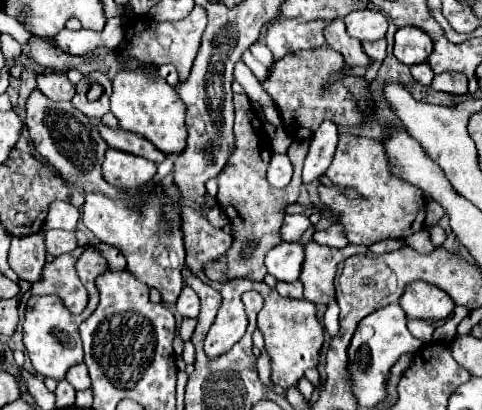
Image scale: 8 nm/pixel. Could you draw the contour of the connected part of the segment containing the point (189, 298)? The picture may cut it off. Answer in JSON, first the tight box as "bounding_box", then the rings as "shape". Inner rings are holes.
{"bounding_box":[176,287,200,317],"shape":[[[184,287],[178,301],[176,301],[176,311],[182,315],[182,317],[196,317],[198,311],[200,311],[200,301],[198,301],[198,295],[190,289],[190,287]]]}

